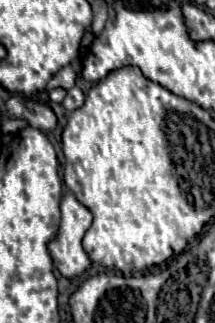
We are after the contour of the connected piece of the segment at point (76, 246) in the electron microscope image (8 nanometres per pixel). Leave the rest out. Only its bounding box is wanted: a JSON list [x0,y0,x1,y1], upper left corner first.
[50,195,92,279]

